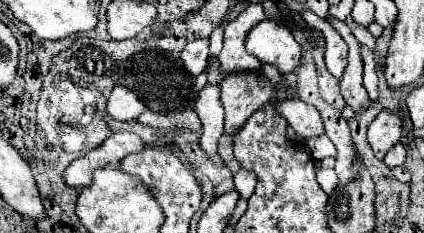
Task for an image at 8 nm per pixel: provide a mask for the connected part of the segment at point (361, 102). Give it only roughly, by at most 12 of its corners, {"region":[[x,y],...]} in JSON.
{"region":[[328,17],[348,43],[348,67],[340,81],[354,113],[366,111],[370,97],[362,85],[360,45],[344,21]]}

